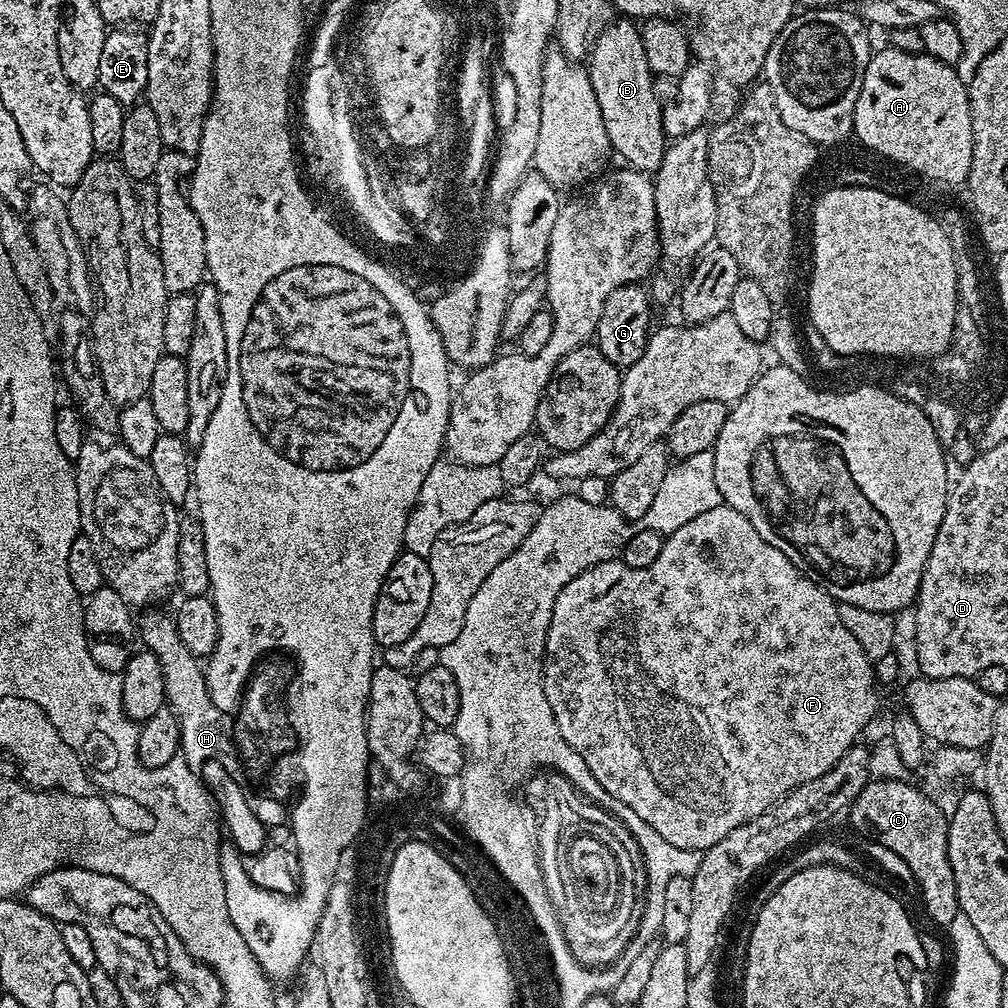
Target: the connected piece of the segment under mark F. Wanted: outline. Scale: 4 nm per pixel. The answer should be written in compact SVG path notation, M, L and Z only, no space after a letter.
M720 503L716 509L686 522L681 529L666 536L662 554L645 568L626 566L623 559L607 560L566 582L554 602L554 614L544 647L544 693L558 722L558 730L590 766L590 774L602 782L602 790L618 802L626 802L666 842L682 850L707 852L714 842L722 842L730 830L758 818L771 804L776 804L790 790L826 774L861 739L860 731L876 712L880 700L872 687L878 684L873 661L846 630L833 600L778 546L770 546L738 510Z

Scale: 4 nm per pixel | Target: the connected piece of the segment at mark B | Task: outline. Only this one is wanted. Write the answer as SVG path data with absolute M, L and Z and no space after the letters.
M620 18L617 21L617 24L605 23L595 33L590 44L590 55L586 60L588 77L592 83L594 98L598 98L598 110L602 110L602 122L606 122L606 134L612 143L612 152L620 155L624 159L621 161L627 167L652 174L660 167L666 147L662 105L658 98L654 98L653 75L646 62L646 50L642 50L639 27L628 18Z

